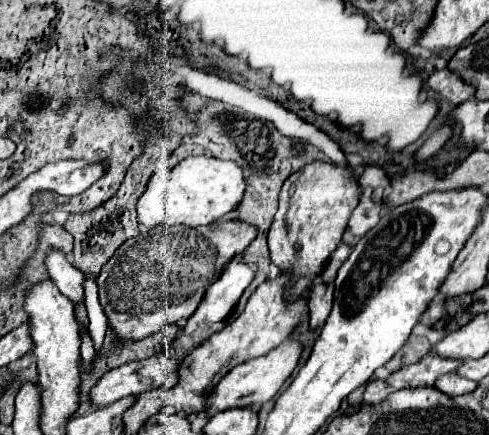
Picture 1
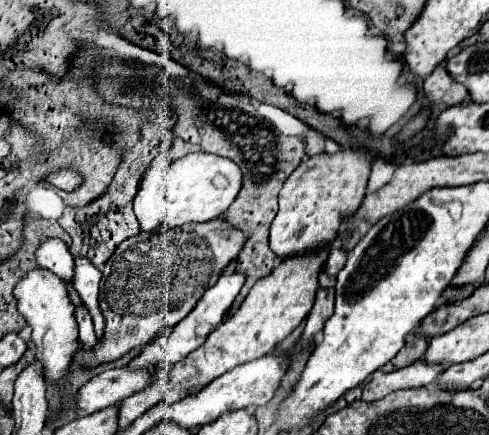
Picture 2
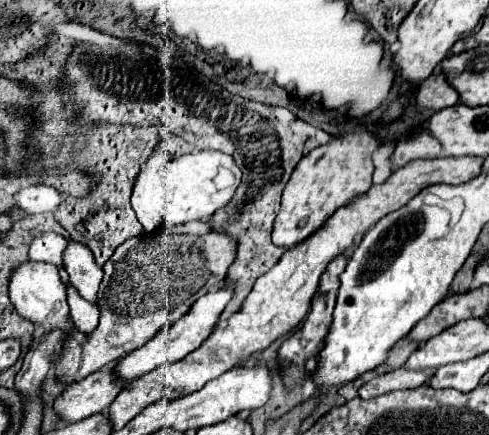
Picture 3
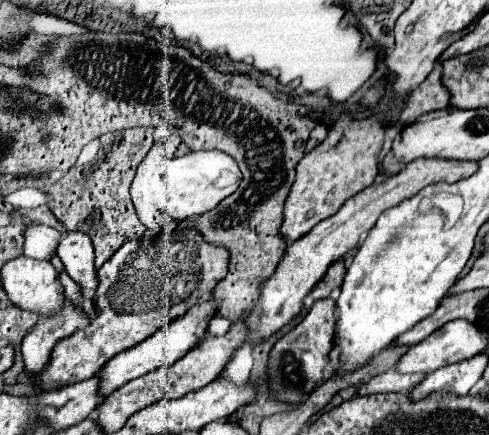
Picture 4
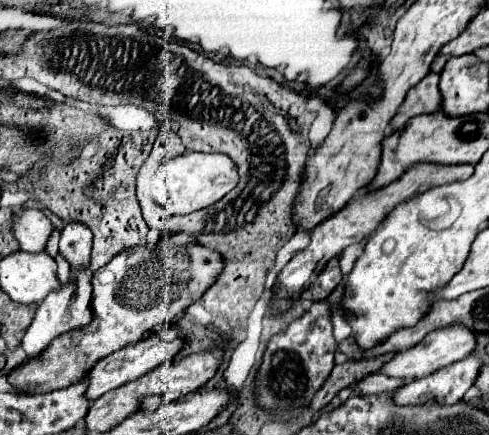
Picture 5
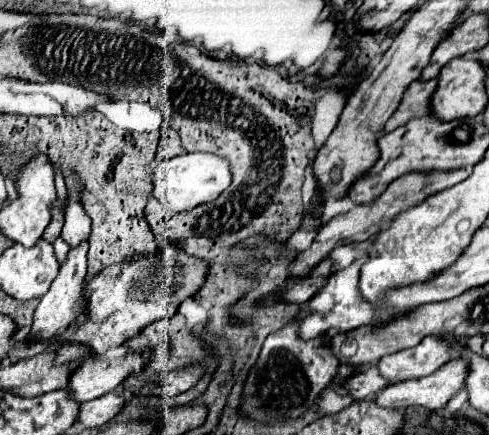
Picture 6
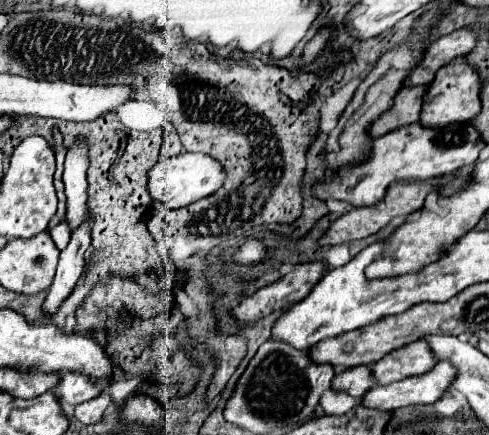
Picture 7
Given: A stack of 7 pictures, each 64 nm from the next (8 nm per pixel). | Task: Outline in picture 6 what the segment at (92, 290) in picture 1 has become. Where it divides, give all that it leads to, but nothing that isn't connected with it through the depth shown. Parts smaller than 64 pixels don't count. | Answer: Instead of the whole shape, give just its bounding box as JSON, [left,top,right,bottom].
[62,174,90,248]

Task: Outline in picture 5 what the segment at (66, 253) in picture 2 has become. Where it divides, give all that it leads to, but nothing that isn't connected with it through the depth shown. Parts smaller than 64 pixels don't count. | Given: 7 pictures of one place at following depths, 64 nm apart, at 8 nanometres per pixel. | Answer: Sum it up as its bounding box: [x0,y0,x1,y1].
[14,208,52,252]

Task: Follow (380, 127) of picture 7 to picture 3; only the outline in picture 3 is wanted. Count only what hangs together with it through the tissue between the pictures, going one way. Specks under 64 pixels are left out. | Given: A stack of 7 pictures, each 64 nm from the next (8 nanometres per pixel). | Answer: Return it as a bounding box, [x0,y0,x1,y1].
[416,66,460,110]

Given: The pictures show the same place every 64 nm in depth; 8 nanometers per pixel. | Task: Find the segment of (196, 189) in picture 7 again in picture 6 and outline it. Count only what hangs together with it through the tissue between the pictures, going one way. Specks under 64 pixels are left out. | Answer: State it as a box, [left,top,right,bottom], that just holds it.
[152,154,232,212]

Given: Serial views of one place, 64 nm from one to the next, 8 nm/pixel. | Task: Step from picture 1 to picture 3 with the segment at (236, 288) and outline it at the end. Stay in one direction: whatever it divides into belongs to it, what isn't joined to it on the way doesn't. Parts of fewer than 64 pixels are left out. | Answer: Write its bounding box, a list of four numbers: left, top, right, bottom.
[116,282,234,380]

